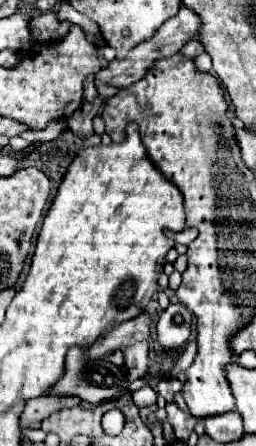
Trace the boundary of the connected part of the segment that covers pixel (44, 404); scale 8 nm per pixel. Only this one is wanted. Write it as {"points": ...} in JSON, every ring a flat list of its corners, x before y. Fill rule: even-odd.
{"points":[[48,395,42,399,30,399,22,411,22,427,30,427,32,423,40,423,46,419,46,415,62,409,62,407,76,407,76,405,86,405,80,397,70,395,70,397,56,397]]}

